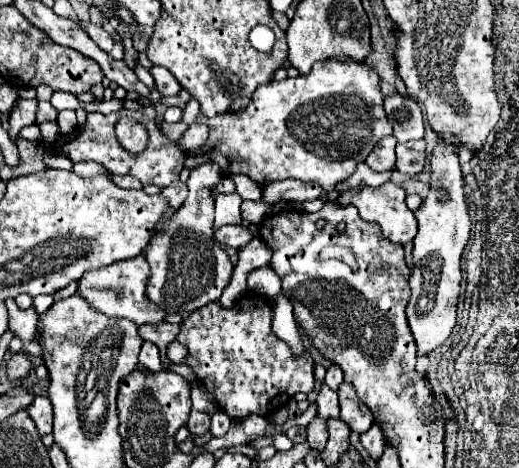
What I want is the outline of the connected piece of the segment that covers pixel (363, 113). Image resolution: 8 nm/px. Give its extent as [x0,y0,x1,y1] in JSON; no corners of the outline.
[185,59,391,191]

